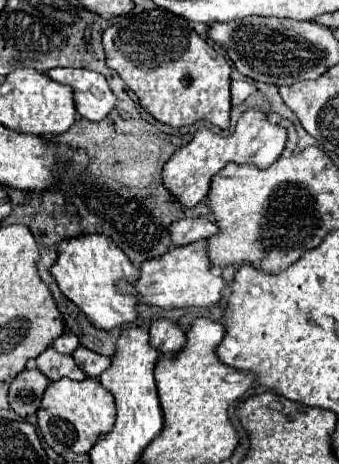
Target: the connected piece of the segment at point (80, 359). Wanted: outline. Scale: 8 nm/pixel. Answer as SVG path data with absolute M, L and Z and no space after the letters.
M78 347L74 353L72 353L76 365L80 365L80 369L88 375L88 377L98 377L104 369L108 369L110 365L110 357L104 357L104 355L98 355L86 347Z

